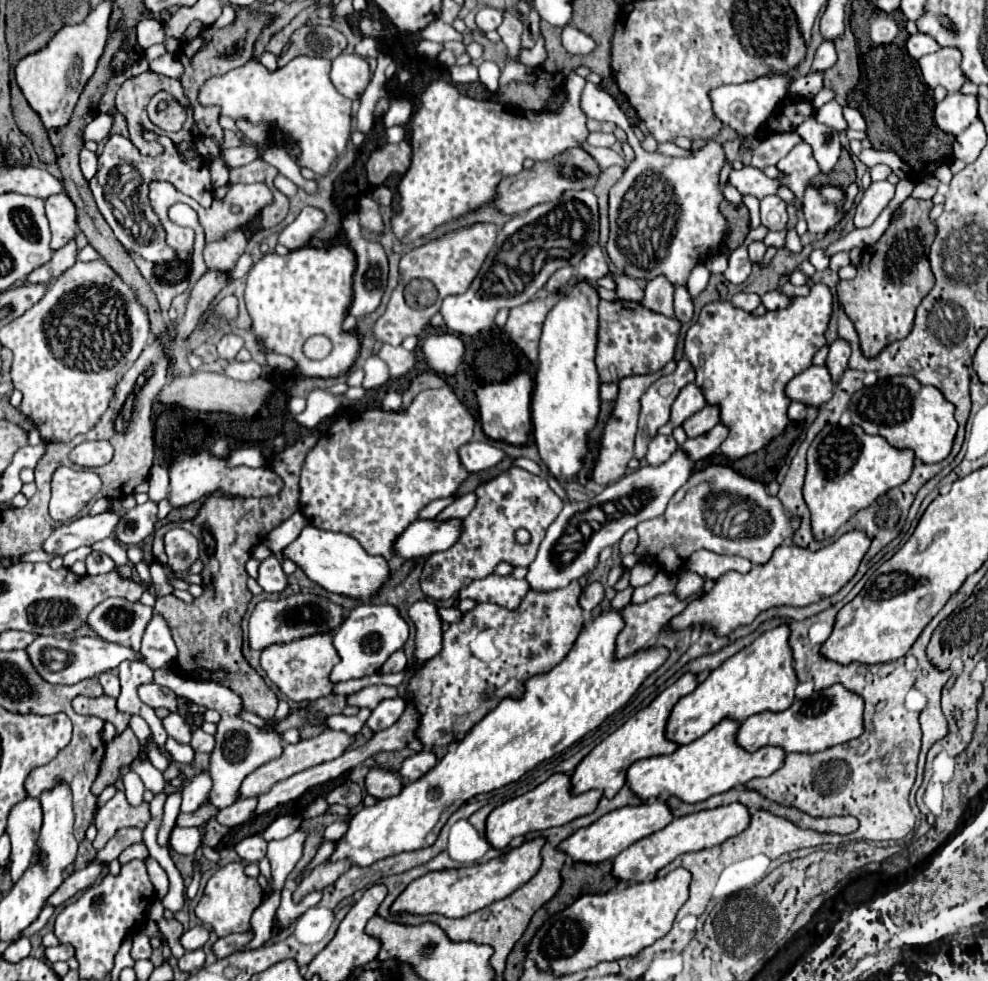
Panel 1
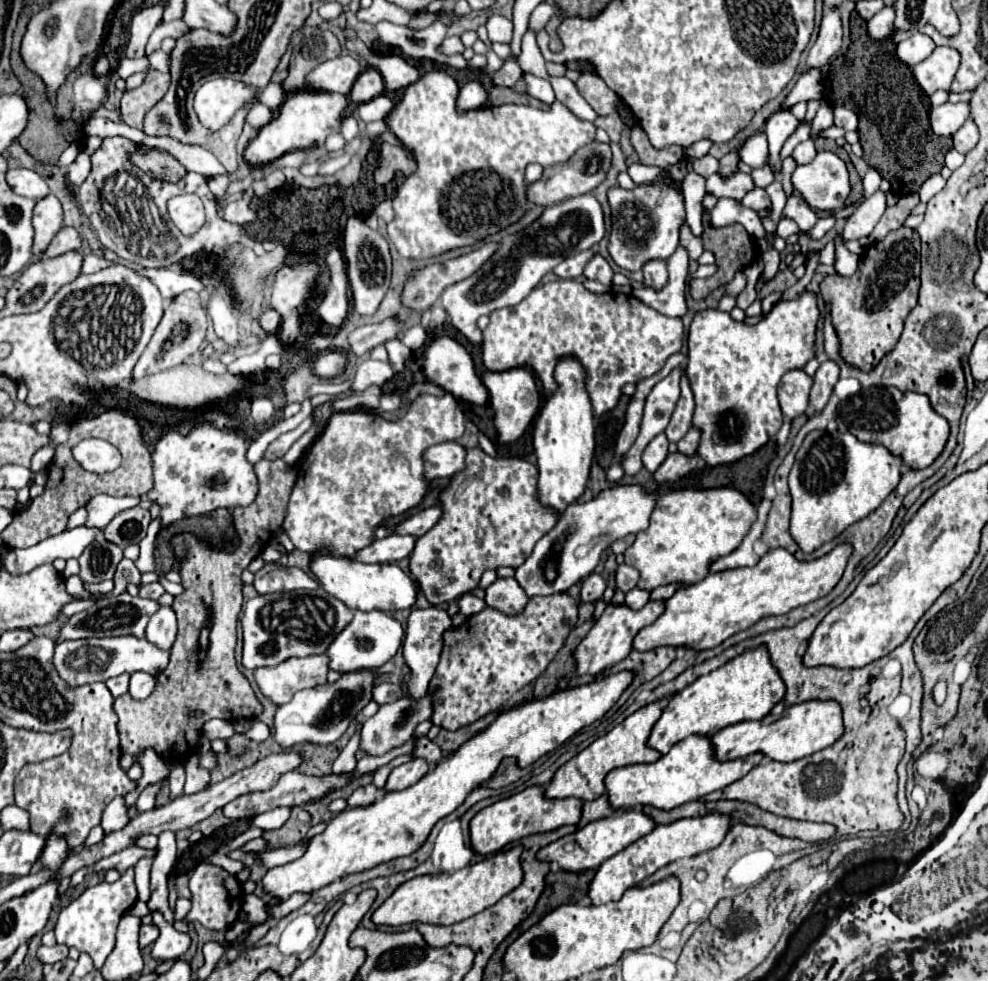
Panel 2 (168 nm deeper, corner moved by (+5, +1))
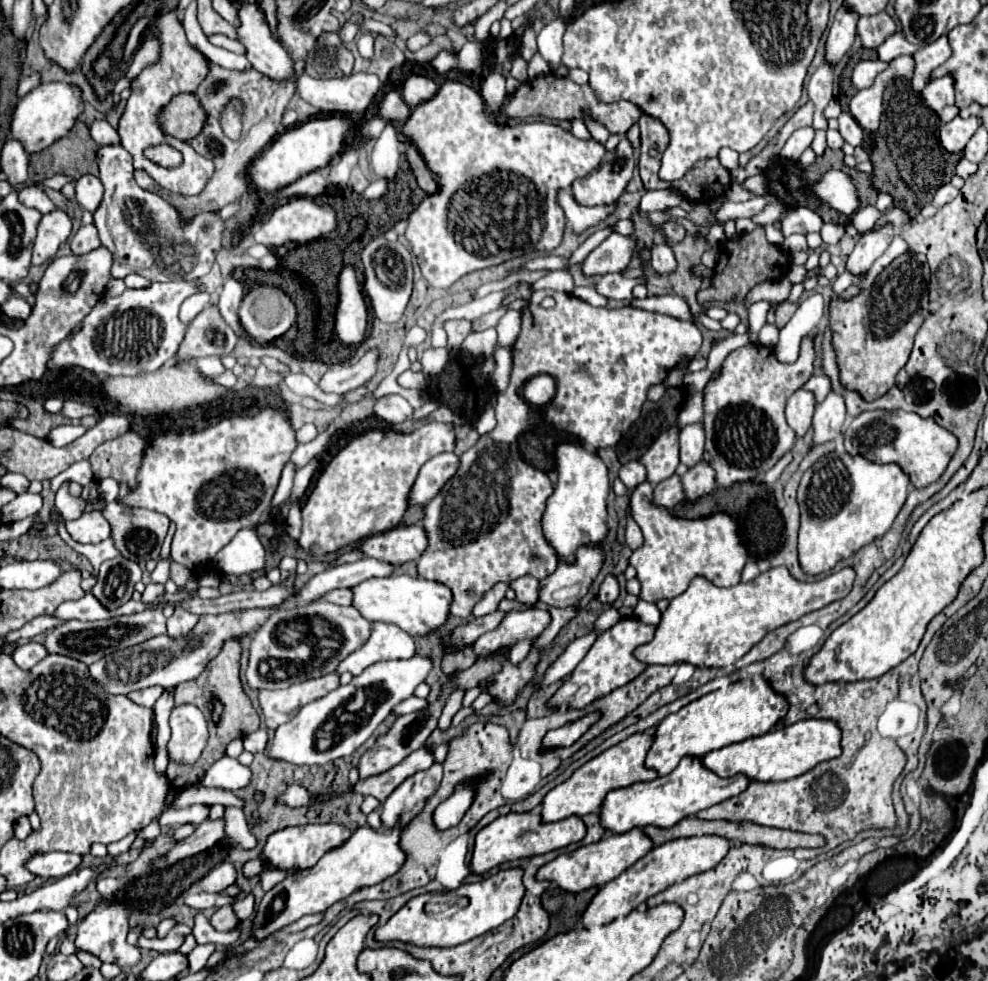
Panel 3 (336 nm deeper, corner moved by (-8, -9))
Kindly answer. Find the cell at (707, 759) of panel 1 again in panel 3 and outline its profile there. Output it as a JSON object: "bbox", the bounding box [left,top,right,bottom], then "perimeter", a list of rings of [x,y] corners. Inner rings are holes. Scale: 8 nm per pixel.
{"bbox":[600,757,748,833],"perimeter":[[[684,757],[680,765],[668,773],[666,777],[658,777],[648,783],[634,783],[630,787],[620,787],[610,791],[600,807],[600,823],[606,831],[626,833],[634,827],[672,827],[684,817],[696,815],[702,809],[708,809],[716,803],[722,803],[748,787],[748,779],[744,775],[734,775],[728,779],[718,777],[710,769],[702,767],[698,757]]]}

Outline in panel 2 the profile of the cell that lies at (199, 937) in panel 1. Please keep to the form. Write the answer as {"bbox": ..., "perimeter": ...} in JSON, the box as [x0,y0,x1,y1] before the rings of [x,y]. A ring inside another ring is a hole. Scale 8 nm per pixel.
{"bbox":[151,912,191,959],"perimeter":[[[161,912],[152,913],[153,923],[159,928],[159,937],[153,945],[151,955],[155,959],[179,959],[187,953],[189,945],[191,945],[191,937],[187,933],[179,933],[173,929],[173,925],[164,920]]]}

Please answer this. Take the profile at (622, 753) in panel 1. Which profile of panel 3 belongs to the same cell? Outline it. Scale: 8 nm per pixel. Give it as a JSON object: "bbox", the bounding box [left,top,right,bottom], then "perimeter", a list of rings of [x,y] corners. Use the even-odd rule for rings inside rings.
{"bbox":[540,733,658,823],"perimeter":[[[634,733],[632,737],[620,741],[618,745],[602,751],[598,757],[590,759],[588,763],[584,763],[564,783],[556,785],[542,799],[542,811],[540,811],[542,823],[560,821],[560,819],[566,819],[566,817],[572,817],[572,815],[582,817],[586,813],[598,813],[608,791],[620,789],[620,787],[628,787],[628,785],[638,783],[638,781],[656,779],[658,775],[644,767],[644,759],[646,759],[646,753],[648,753],[650,745],[652,745],[652,737],[648,733]]]}

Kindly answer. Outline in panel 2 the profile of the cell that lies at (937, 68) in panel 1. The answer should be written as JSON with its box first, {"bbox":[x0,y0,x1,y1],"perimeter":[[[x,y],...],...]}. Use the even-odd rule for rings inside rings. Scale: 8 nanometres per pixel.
{"bbox":[913,47,959,95],"perimeter":[[[935,47],[935,51],[913,69],[913,73],[915,73],[915,79],[921,85],[921,89],[927,95],[931,95],[937,89],[949,91],[957,69],[959,69],[957,49]]]}

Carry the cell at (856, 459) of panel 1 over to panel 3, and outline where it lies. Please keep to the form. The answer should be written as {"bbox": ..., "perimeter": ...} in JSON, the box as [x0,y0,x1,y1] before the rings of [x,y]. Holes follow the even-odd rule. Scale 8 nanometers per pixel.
{"bbox":[798,451,910,575],"perimeter":[[[836,451],[818,459],[802,477],[798,487],[798,507],[800,507],[800,531],[798,531],[798,559],[800,567],[808,575],[820,575],[830,571],[840,559],[848,559],[864,545],[880,539],[894,523],[898,511],[902,509],[906,495],[908,495],[910,477],[896,465],[876,465],[866,461],[864,457],[856,455],[850,457],[848,453],[838,455]]]}

